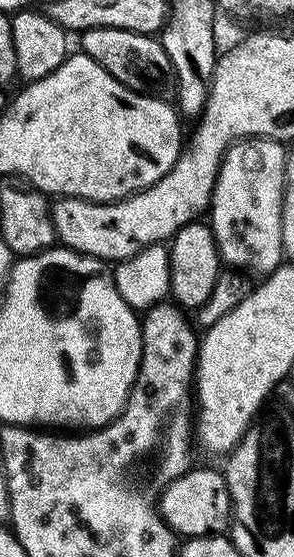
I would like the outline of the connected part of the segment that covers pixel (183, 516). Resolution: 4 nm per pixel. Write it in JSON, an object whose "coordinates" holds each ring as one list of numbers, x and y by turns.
{"coordinates":[[214,467,187,469,176,481,162,490,158,509,162,520,182,537,195,535,221,535,230,526,232,497,228,481,221,470]]}

